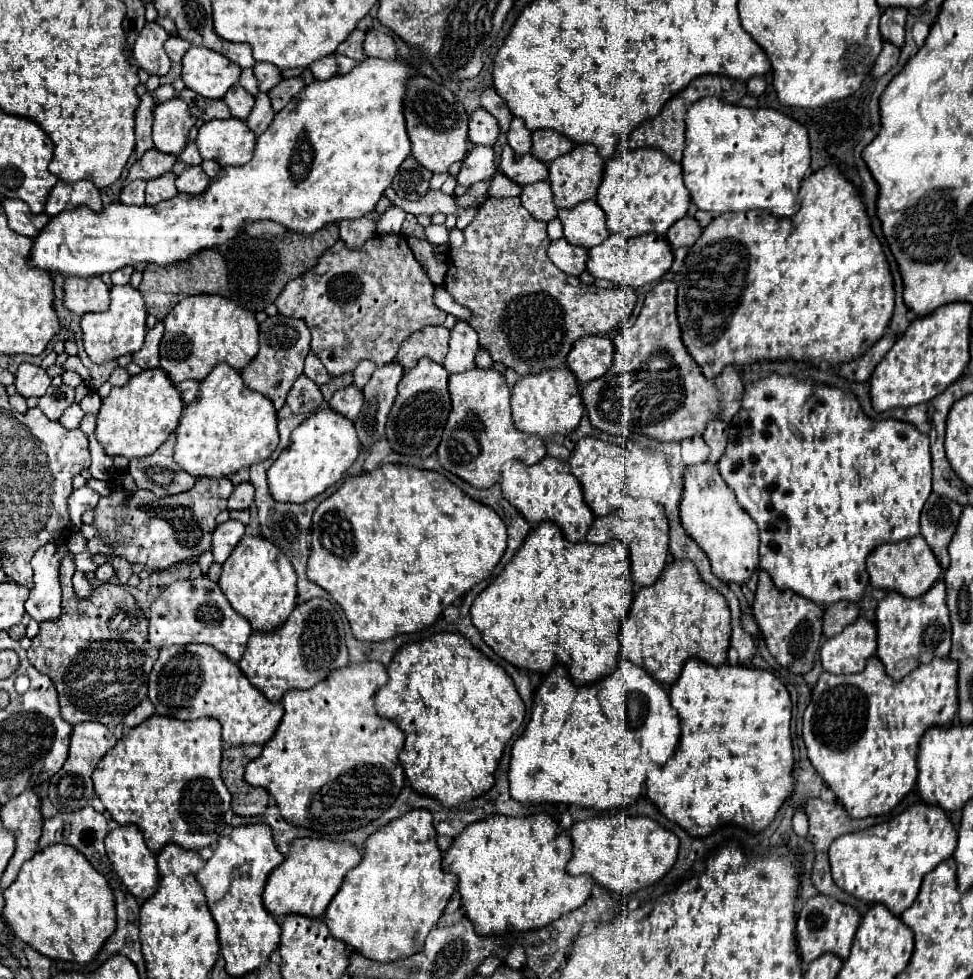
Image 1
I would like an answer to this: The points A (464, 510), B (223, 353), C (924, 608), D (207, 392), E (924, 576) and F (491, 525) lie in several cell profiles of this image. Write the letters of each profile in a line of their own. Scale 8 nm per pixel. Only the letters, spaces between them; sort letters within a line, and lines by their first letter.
A F
B
C
D
E

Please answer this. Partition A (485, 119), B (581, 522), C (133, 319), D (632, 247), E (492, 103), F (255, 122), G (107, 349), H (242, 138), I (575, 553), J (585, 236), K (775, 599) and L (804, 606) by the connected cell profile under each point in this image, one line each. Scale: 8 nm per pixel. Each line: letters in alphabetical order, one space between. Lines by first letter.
A
B
C G
D
E
F
H
I
J
K L

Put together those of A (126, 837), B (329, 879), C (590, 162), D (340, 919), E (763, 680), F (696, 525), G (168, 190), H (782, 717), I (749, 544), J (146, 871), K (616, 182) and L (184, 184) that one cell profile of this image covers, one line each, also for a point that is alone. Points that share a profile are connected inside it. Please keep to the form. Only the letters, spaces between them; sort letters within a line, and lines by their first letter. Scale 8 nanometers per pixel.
A J
B
C
D
E H
F I
G
K
L

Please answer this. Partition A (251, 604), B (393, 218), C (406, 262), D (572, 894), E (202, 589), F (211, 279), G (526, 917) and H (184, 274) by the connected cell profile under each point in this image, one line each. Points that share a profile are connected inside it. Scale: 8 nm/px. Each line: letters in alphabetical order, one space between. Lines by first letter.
A
B
C
D G
E
F H

